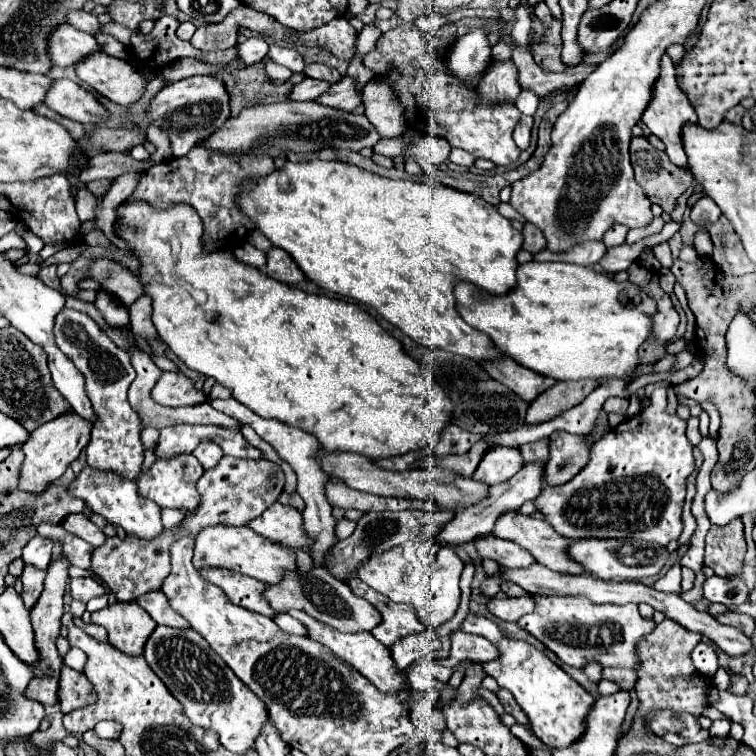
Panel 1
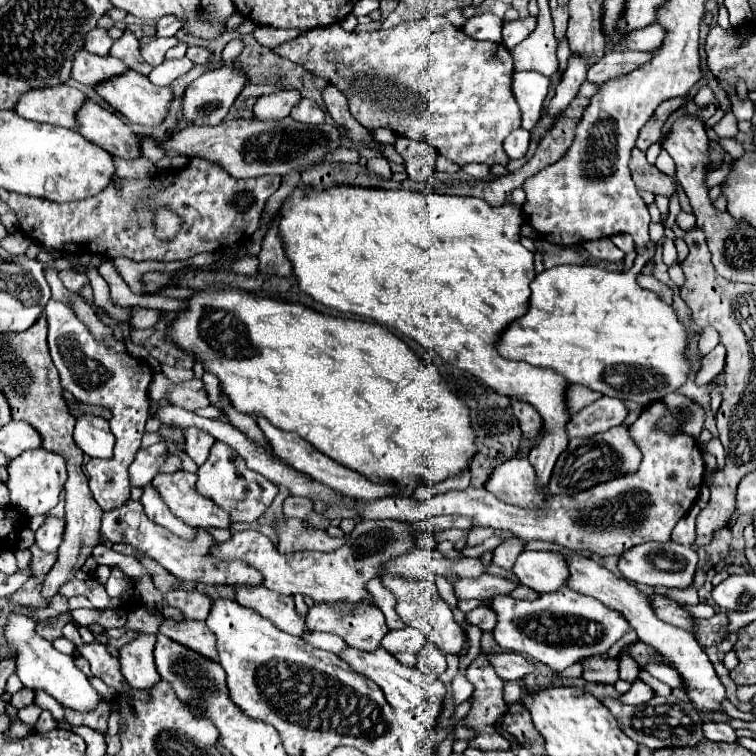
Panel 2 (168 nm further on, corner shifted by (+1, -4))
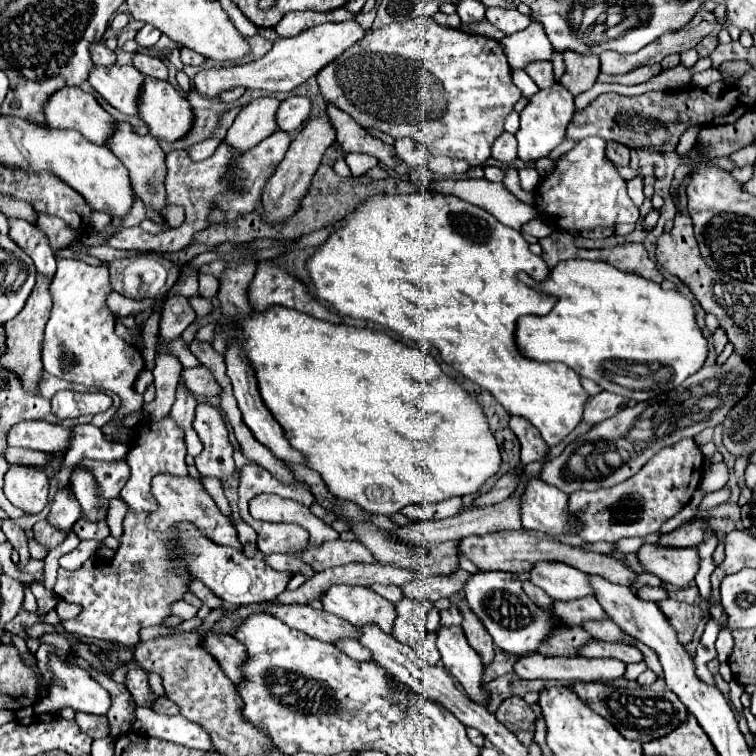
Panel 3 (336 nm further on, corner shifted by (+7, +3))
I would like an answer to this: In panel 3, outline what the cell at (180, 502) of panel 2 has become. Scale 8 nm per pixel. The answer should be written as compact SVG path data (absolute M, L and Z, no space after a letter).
M154 476L150 486L158 508L148 516L128 508L120 546L110 562L104 563L92 557L74 572L58 568L54 592L66 602L82 606L82 612L76 618L62 622L66 632L96 640L120 642L134 648L140 642L140 630L144 626L164 624L164 620L172 616L170 604L182 600L182 596L188 592L188 584L194 580L188 568L182 568L180 562L174 562L182 556L182 552L174 546L178 522L194 524L202 536L220 546L242 550L236 528L218 510L198 480L190 476Z

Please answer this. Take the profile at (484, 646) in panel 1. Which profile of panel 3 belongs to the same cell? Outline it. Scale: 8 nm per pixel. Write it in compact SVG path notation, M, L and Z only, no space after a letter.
M526 656L514 664L514 672L524 680L564 680L592 682L616 680L626 672L626 664L616 658L582 658L582 656Z

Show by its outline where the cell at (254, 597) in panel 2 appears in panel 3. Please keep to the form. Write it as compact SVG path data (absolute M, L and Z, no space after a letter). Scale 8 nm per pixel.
M268 606L266 612L322 642L336 644L344 638L360 638L360 630L356 626L326 610L316 610L312 606Z

